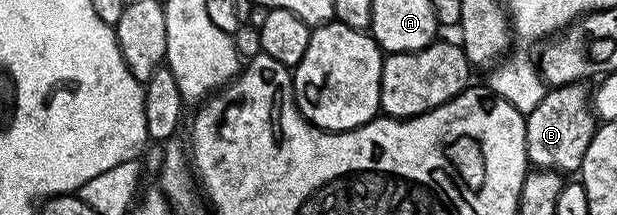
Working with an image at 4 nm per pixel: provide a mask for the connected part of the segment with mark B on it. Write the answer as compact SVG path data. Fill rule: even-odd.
M581 82L570 86L555 86L546 89L543 100L535 104L535 112L525 115L525 139L530 167L539 170L580 171L587 144L595 136L599 119L593 113L590 87Z

